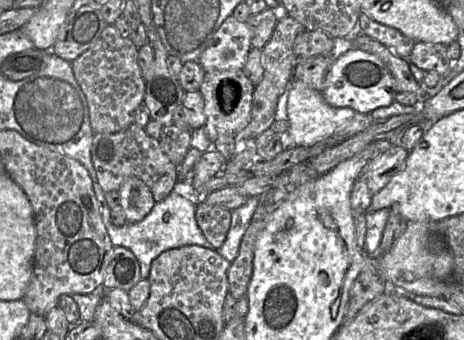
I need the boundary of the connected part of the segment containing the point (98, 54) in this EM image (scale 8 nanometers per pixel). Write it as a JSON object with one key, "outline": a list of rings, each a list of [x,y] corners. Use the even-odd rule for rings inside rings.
{"outline":[[[107,24],[97,42],[71,62],[76,81],[86,96],[92,130],[116,133],[134,122],[136,109],[143,103],[145,80],[138,65],[138,48]]]}

